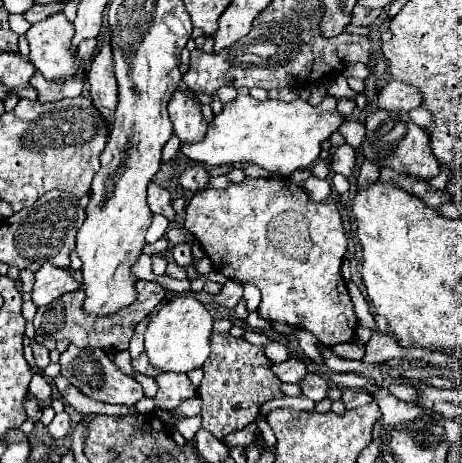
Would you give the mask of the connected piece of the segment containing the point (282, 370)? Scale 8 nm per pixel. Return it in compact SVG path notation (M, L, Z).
M285 360L285 362L273 362L273 372L281 382L291 382L291 384L299 384L303 380L303 376L307 374L307 366L301 360Z

